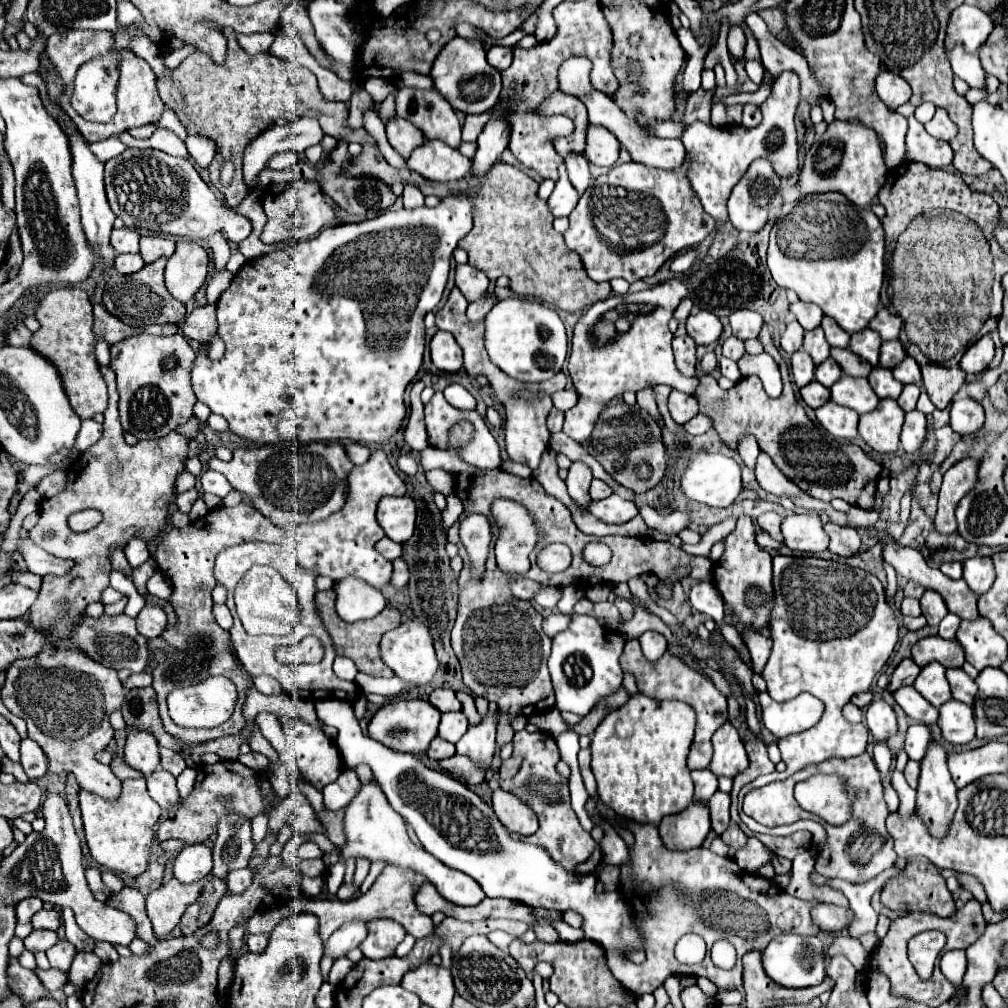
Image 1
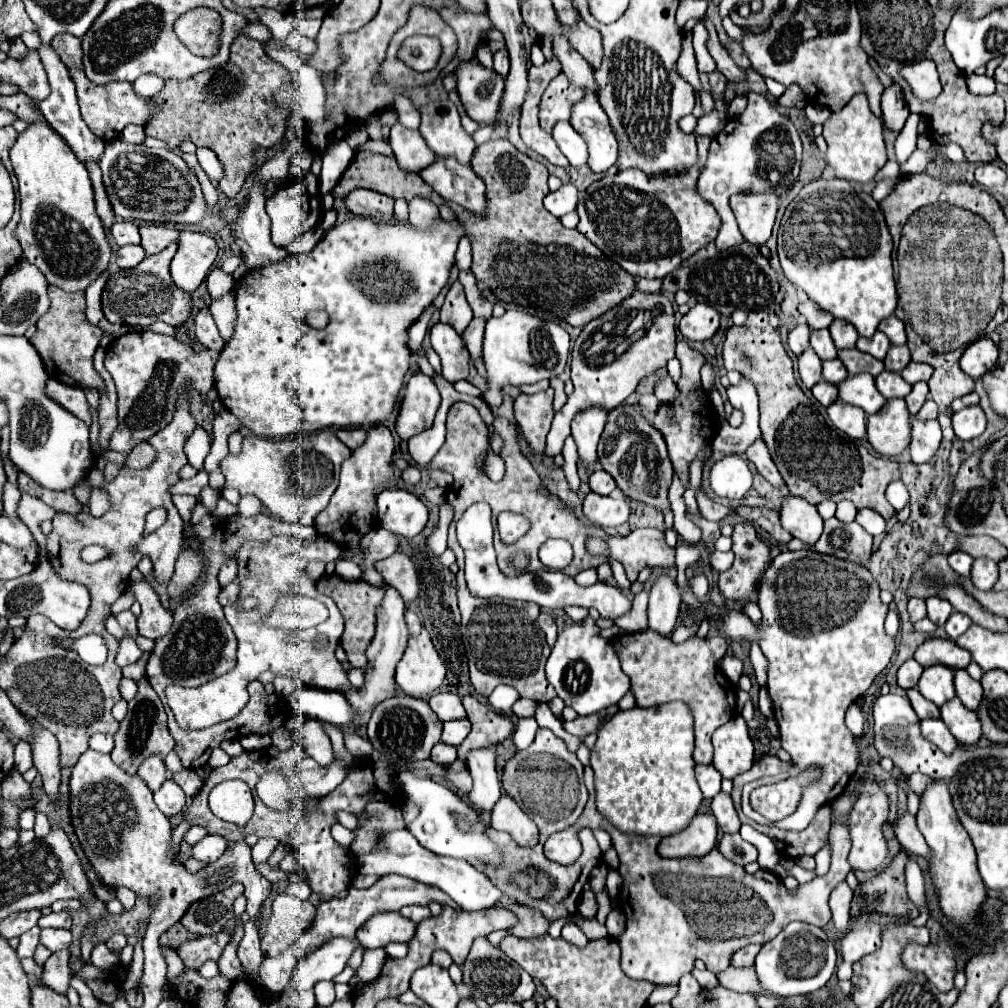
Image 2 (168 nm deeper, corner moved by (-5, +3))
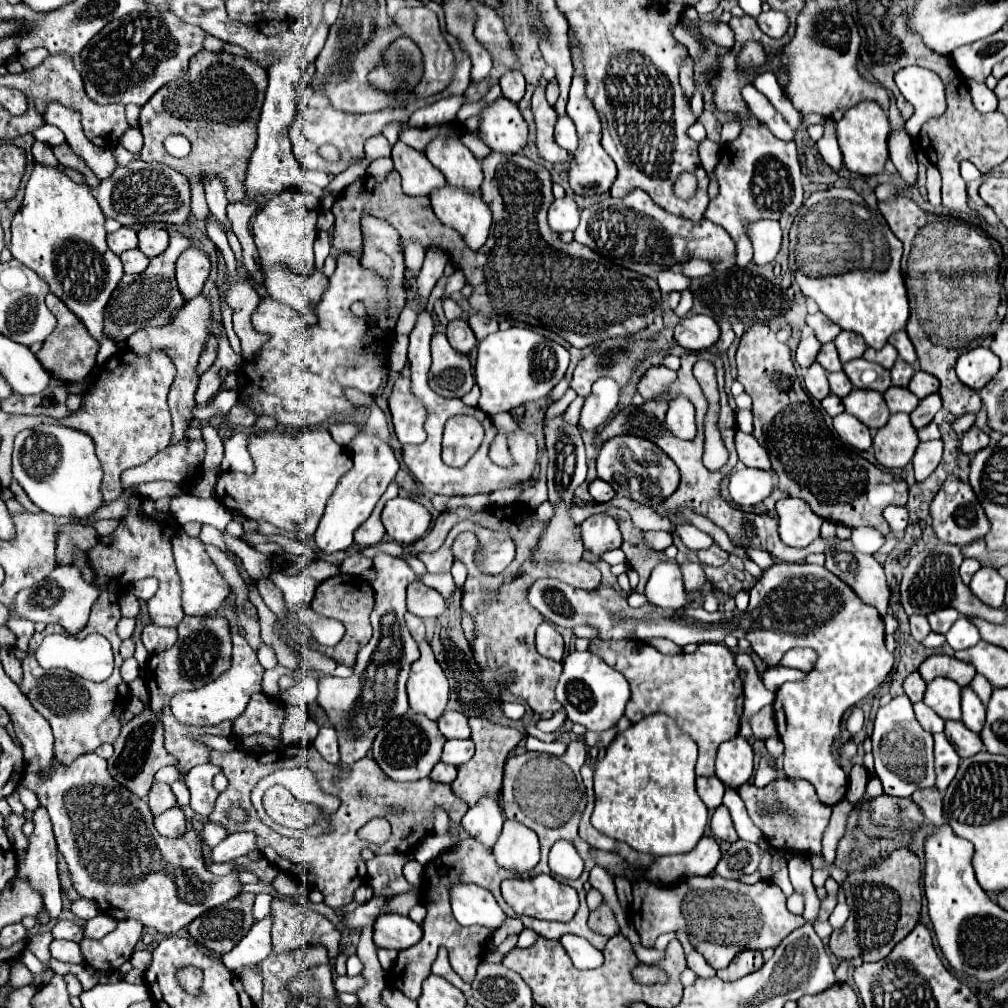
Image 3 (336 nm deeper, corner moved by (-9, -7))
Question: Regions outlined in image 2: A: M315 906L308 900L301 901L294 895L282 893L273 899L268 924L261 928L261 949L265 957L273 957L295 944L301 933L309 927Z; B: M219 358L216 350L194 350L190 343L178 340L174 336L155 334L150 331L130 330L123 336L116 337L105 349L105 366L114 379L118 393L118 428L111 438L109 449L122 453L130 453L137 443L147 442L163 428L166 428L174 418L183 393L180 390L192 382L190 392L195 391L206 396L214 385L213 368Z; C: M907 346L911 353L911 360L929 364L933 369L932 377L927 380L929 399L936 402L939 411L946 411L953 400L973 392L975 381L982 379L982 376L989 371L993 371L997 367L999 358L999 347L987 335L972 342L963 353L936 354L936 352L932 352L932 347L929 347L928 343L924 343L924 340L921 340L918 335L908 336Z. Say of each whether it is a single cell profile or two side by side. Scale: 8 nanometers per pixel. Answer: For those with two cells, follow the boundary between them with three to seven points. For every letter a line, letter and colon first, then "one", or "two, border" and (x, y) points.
A: one
B: one
C: two, border (963, 353), (959, 357), (959, 367), (974, 381)

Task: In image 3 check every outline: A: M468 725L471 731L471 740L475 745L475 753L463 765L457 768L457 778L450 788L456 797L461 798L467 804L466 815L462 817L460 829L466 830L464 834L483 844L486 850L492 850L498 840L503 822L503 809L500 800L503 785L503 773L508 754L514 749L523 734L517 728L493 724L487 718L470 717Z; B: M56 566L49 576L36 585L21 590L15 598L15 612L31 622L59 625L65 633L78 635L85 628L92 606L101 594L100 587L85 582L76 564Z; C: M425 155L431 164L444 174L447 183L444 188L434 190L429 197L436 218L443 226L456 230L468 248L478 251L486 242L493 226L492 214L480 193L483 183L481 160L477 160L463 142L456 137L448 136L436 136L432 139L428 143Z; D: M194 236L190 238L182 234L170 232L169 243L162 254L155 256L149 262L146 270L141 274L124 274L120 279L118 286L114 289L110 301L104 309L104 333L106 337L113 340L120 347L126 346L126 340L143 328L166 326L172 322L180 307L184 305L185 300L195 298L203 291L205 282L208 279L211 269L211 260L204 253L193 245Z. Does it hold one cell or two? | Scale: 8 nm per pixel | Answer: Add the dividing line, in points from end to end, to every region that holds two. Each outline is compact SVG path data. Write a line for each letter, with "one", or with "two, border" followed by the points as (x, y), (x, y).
A: two, border (497, 799), (485, 796), (468, 808)
B: one
C: two, border (447, 185), (459, 187), (469, 193), (479, 192)
D: two, border (193, 245), (188, 247), (175, 260), (174, 265), (175, 282), (179, 292), (185, 299)

